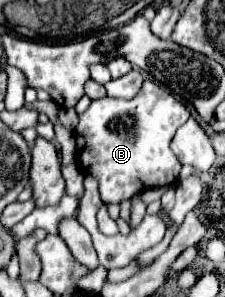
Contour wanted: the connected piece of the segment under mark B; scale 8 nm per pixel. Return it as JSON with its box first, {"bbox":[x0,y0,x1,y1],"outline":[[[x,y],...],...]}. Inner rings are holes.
{"bbox":[75,79,189,204],"outline":[[[146,79],[133,100],[101,98],[79,116],[75,140],[79,150],[79,166],[93,174],[99,182],[99,194],[105,204],[121,202],[133,194],[177,182],[181,162],[171,150],[175,130],[189,118],[189,108],[159,82]],[[131,122],[131,126],[127,126]]]}

